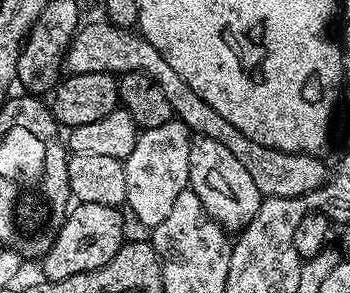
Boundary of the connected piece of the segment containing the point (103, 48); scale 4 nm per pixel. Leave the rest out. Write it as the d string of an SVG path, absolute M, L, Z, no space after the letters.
M109 22L101 23L90 24L87 28L85 25L70 41L70 49L66 52L64 65L67 73L143 72L148 74L158 83L160 90L164 90L168 102L172 102L175 117L187 124L194 136L213 138L216 142L221 142L243 164L244 170L252 174L252 182L256 182L256 190L260 190L263 197L296 198L316 190L325 182L328 164L326 168L325 162L318 160L322 158L308 152L285 152L260 146L260 142L252 142L252 138L248 138L248 134L240 134L240 130L236 130L236 126L232 126L232 122L228 122L224 114L216 114L216 110L212 110L212 106L208 106L208 102L204 102L204 98L200 98L200 94L196 94L196 90L192 90L192 86L188 86L188 82L184 82L184 78L176 74L176 70L172 70L172 66L168 66L164 54L160 54L160 50L156 50L156 46L152 46L152 42L148 42L141 32L118 28Z

